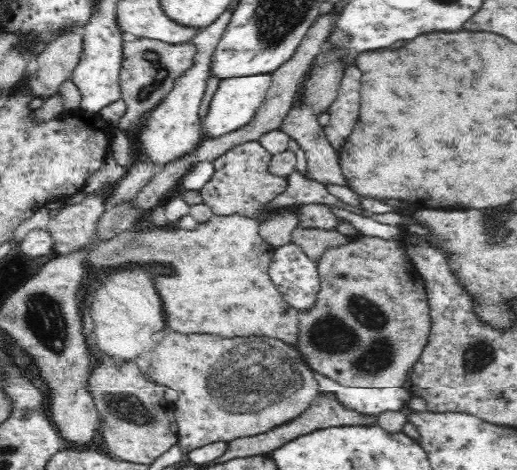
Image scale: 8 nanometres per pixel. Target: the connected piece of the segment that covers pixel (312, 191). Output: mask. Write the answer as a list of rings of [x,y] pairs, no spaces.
[[[294,170],[287,178],[286,190],[266,204],[266,210],[284,209],[287,206],[321,203],[337,208],[349,210],[362,215],[362,209],[344,203],[339,198],[330,194],[325,184],[308,180],[305,176]]]

